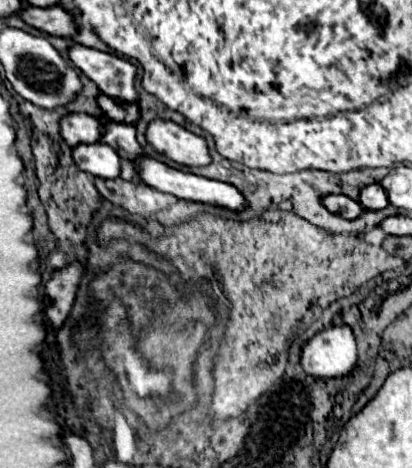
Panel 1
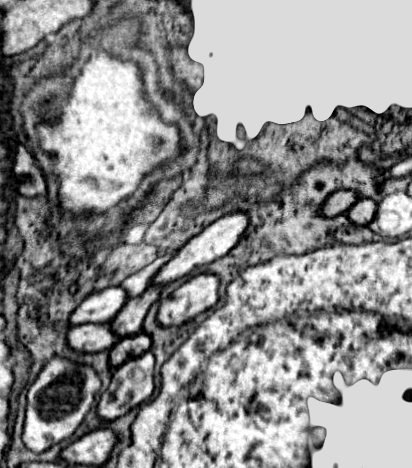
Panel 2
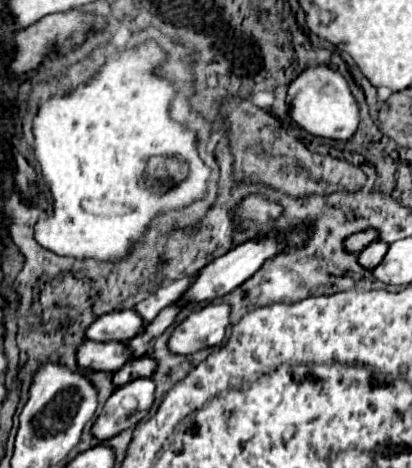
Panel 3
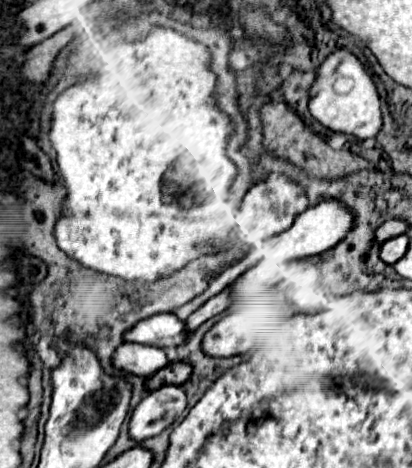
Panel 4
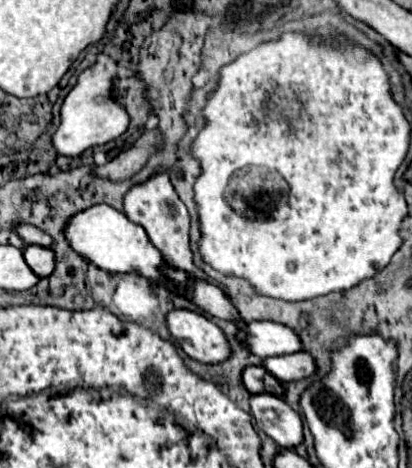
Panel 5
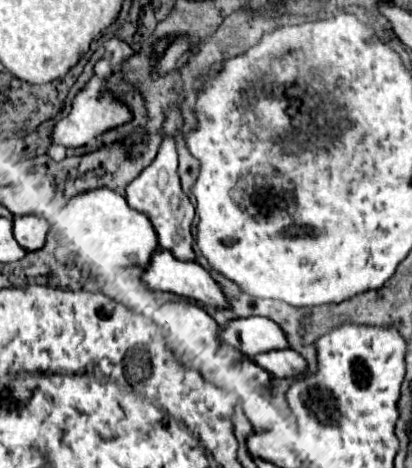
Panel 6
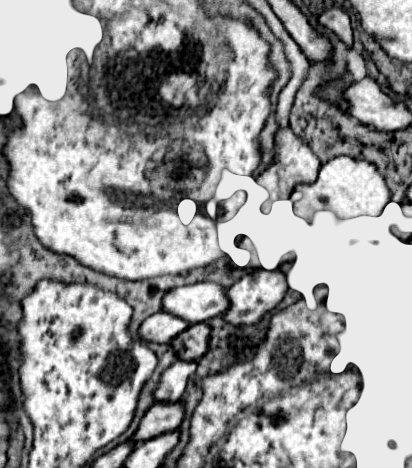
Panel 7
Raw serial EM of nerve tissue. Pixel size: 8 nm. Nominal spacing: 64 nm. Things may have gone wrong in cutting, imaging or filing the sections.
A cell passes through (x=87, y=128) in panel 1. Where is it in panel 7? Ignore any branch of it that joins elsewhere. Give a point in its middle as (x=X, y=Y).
(x=161, y=328)

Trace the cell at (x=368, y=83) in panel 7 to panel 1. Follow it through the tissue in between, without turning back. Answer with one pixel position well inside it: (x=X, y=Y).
(x=335, y=353)

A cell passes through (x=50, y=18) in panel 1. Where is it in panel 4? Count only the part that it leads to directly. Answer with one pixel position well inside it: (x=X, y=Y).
(x=131, y=466)

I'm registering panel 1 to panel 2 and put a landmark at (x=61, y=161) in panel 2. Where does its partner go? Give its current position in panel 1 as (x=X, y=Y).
(x=96, y=314)

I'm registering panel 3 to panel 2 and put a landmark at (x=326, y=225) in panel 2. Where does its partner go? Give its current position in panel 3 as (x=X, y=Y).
(x=331, y=270)

